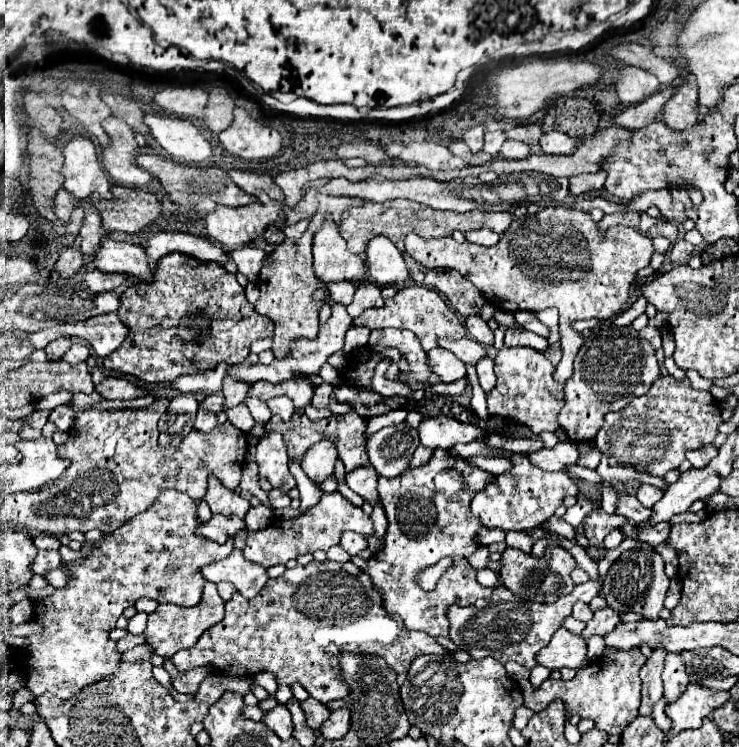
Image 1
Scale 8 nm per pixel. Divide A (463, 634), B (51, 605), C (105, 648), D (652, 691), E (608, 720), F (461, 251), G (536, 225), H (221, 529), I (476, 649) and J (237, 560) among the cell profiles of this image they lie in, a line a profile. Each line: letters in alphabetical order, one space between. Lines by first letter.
A I
B C
D
E
F G
H
J

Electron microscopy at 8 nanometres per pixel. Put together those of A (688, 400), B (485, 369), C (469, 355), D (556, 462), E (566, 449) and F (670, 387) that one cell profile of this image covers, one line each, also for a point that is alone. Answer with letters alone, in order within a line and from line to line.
A F
B
C
D E

